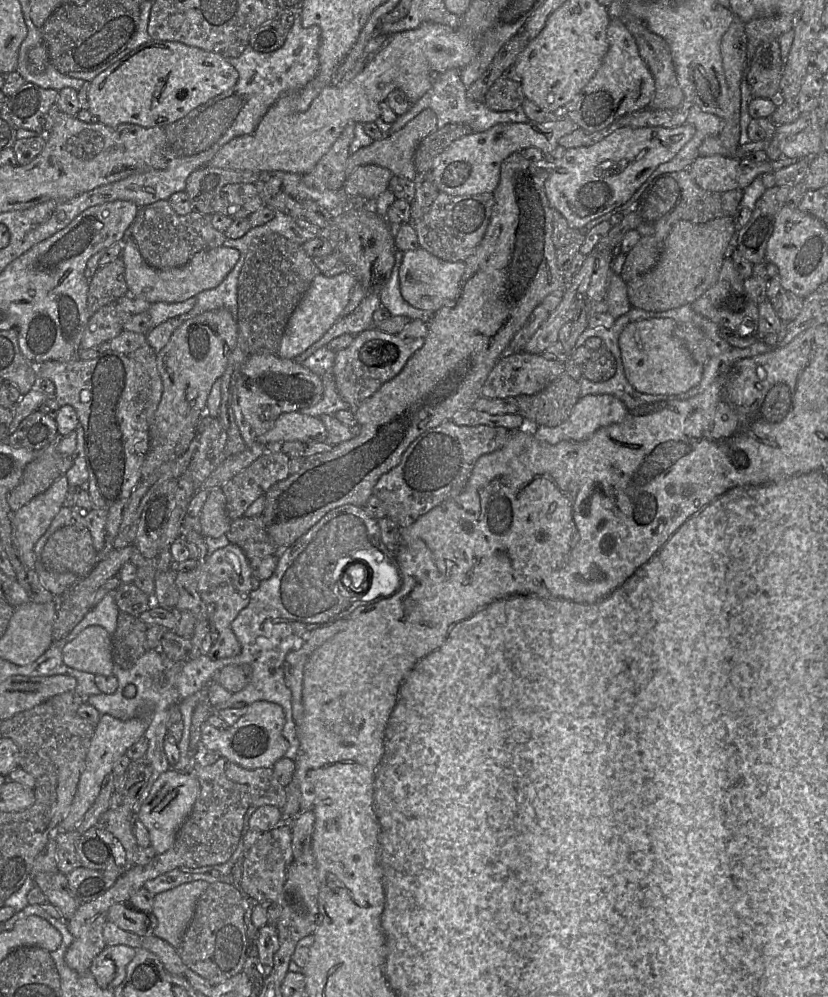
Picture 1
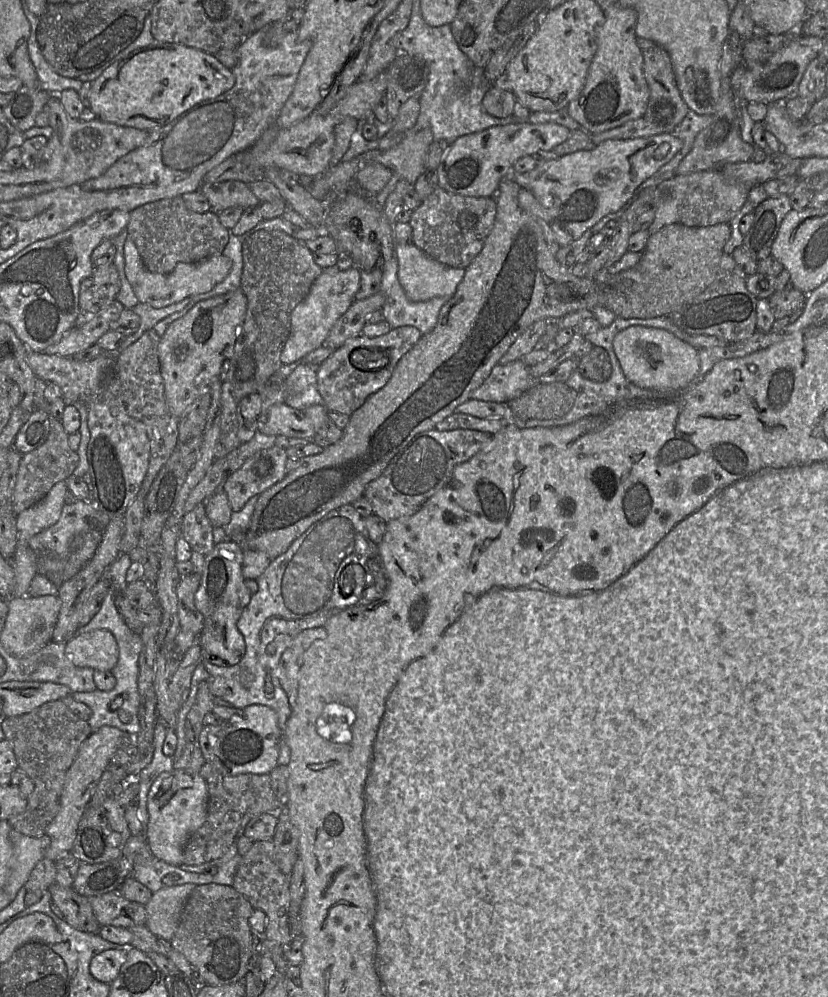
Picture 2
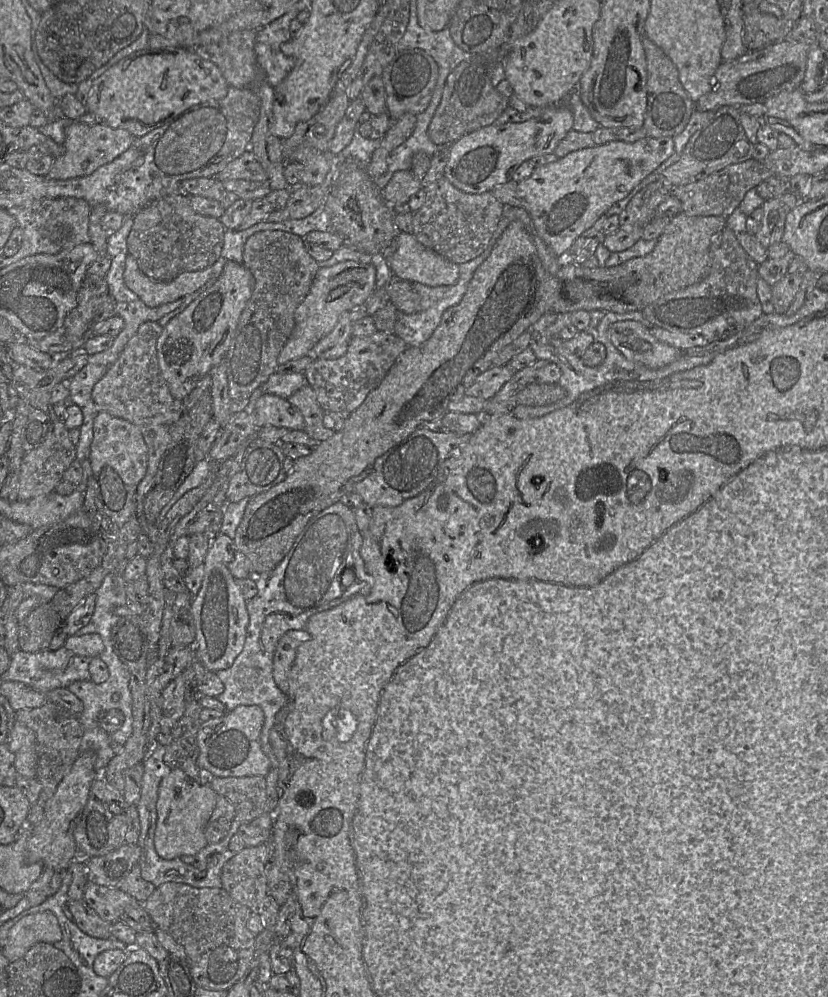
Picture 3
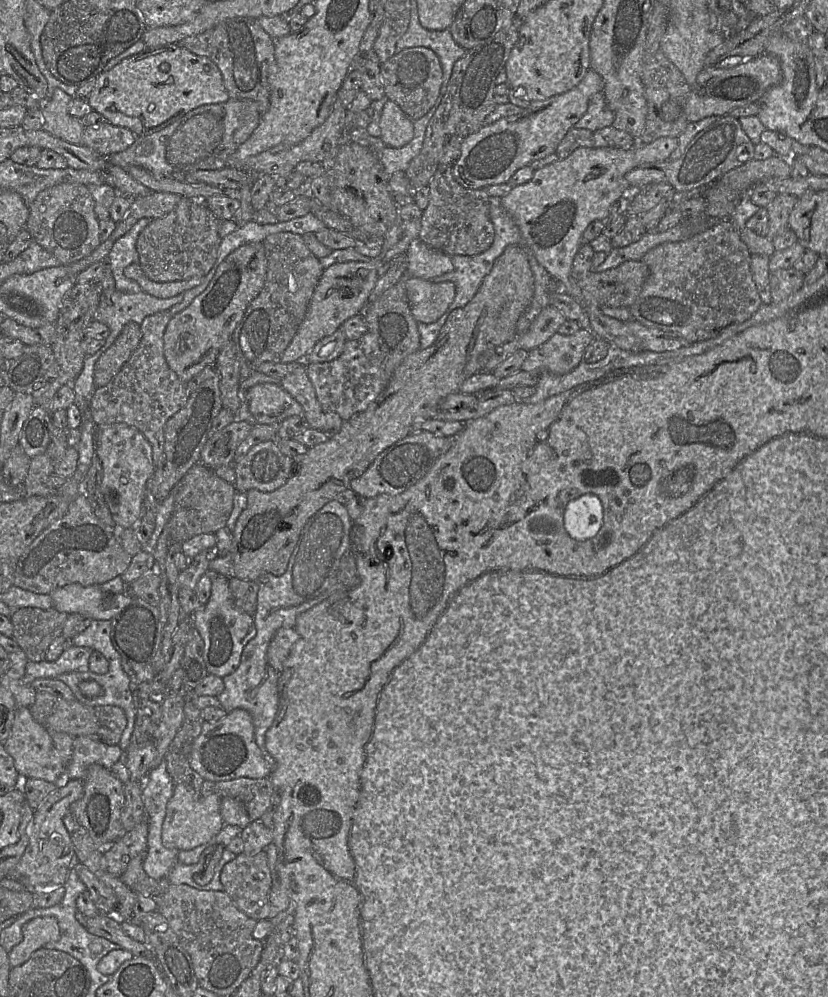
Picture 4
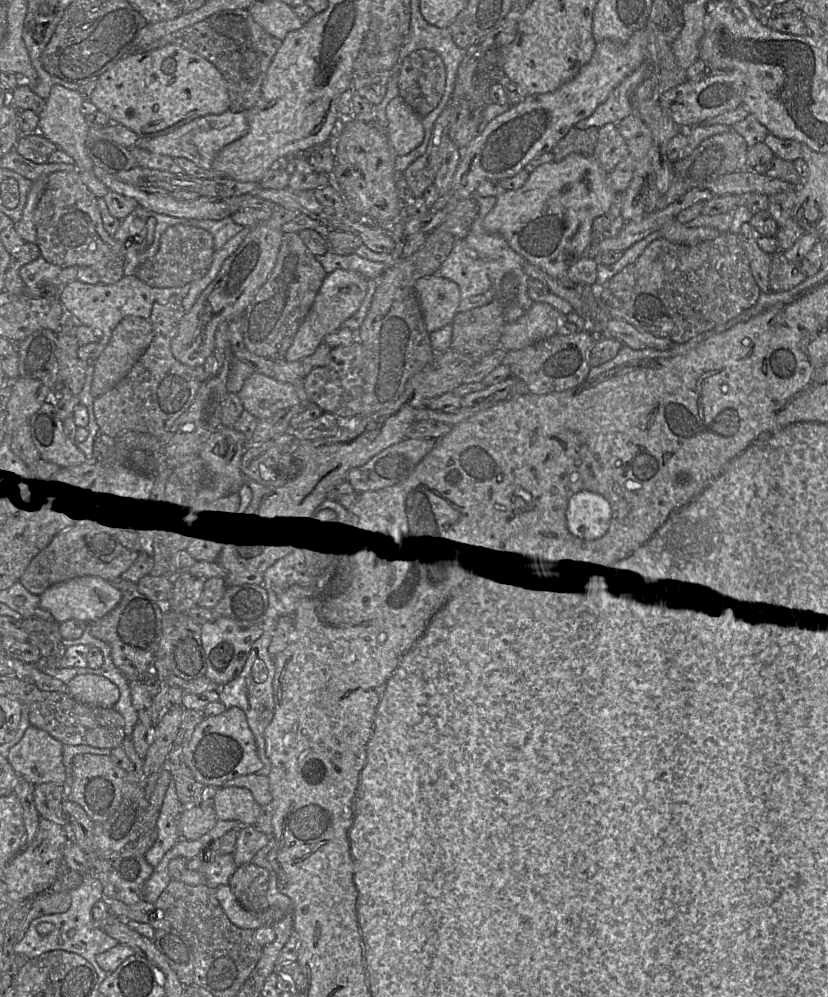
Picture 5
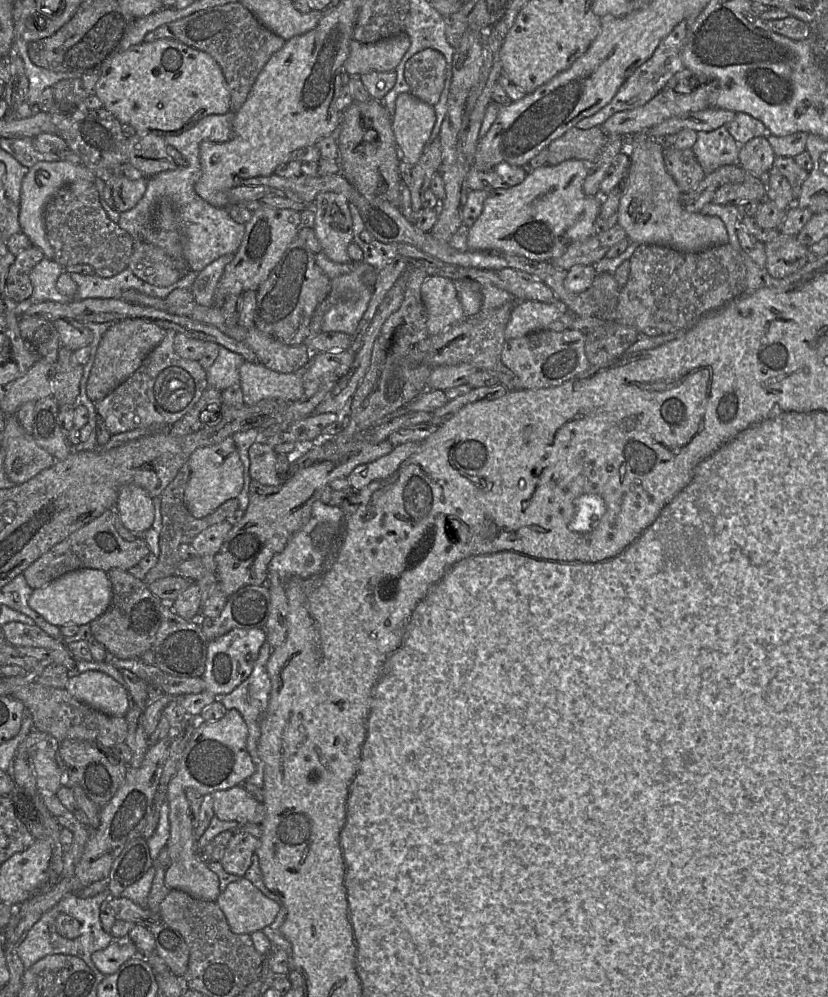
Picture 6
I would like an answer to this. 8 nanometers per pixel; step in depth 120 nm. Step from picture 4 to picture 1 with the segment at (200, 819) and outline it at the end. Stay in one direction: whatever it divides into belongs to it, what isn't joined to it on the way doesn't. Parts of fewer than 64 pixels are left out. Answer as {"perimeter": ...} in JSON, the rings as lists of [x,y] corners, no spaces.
{"perimeter":[[[194,768],[181,771],[170,769],[159,776],[148,797],[135,809],[134,813],[148,830],[150,844],[156,854],[164,853],[172,846],[176,833],[190,815],[199,792]]]}

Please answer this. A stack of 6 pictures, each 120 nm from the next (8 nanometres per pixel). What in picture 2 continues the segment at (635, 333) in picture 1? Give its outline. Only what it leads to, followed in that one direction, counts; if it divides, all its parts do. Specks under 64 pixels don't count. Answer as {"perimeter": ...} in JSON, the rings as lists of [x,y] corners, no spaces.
{"perimeter":[[[631,325],[615,335],[613,348],[625,377],[641,388],[679,393],[691,387],[691,382],[699,372],[698,349],[665,329]]]}

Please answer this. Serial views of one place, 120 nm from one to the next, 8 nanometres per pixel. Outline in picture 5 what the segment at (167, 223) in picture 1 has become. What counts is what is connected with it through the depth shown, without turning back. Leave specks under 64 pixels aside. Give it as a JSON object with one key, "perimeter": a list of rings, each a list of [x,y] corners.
{"perimeter":[[[173,225],[162,234],[156,254],[138,267],[135,276],[153,288],[183,287],[205,276],[214,252],[213,236],[208,231],[191,225]]]}

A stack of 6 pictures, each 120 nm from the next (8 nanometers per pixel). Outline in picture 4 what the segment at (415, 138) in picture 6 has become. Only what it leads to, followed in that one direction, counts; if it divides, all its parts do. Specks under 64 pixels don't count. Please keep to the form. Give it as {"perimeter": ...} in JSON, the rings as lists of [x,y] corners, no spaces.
{"perimeter":[[[393,101],[384,105],[380,127],[381,140],[388,147],[400,148],[408,144],[414,137],[414,124]]]}

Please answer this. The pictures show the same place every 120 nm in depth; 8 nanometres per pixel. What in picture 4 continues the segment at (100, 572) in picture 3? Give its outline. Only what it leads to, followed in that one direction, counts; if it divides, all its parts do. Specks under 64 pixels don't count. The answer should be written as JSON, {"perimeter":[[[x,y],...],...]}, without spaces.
{"perimeter":[[[27,607],[14,611],[10,617],[13,624],[12,638],[28,661],[46,660],[49,646],[62,635],[68,615],[54,607],[47,610]]]}

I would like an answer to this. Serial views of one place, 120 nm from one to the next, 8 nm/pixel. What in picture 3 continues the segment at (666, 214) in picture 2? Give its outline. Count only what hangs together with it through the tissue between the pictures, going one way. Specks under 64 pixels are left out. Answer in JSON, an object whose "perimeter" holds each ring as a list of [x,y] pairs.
{"perimeter":[[[749,159],[747,161],[729,165],[717,172],[695,182],[674,186],[672,196],[678,198],[682,205],[682,212],[694,216],[723,216],[727,218],[739,207],[745,194],[757,187],[762,181],[774,176],[763,162]]]}

